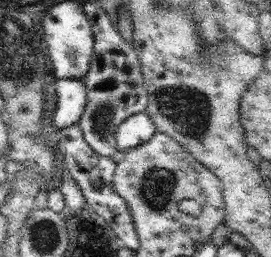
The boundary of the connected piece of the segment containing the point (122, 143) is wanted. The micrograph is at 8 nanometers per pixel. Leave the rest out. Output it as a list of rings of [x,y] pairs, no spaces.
[[[146,111],[128,117],[117,130],[116,147],[121,155],[124,151],[138,147],[156,133],[156,127]]]

